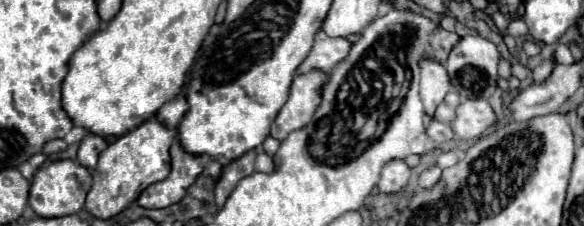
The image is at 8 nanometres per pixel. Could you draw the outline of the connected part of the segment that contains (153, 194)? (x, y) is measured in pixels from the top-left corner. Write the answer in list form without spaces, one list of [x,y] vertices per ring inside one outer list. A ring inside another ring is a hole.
[[[178,141],[172,143],[170,155],[172,155],[170,175],[164,181],[154,183],[152,187],[146,187],[138,199],[138,203],[144,209],[162,209],[178,203],[180,199],[184,199],[188,187],[196,181],[196,177],[204,169],[200,157],[184,151]]]

